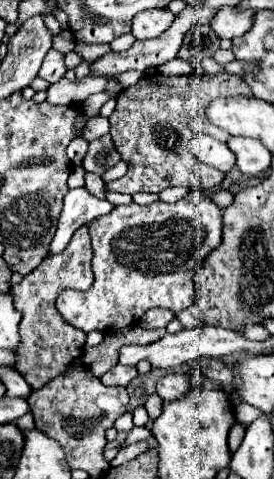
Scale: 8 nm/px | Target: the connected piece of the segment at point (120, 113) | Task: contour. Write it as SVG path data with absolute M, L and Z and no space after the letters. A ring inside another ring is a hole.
M157 73L141 77L137 85L123 89L117 95L117 107L109 117L109 133L129 169L121 179L107 183L105 187L119 193L159 193L173 185L183 185L187 189L199 191L215 189L225 179L225 175L197 161L197 157L189 153L187 143L193 133L187 127L187 121L197 113L205 115L209 101L217 95L251 95L251 89L239 75L229 73L181 77L163 77Z

